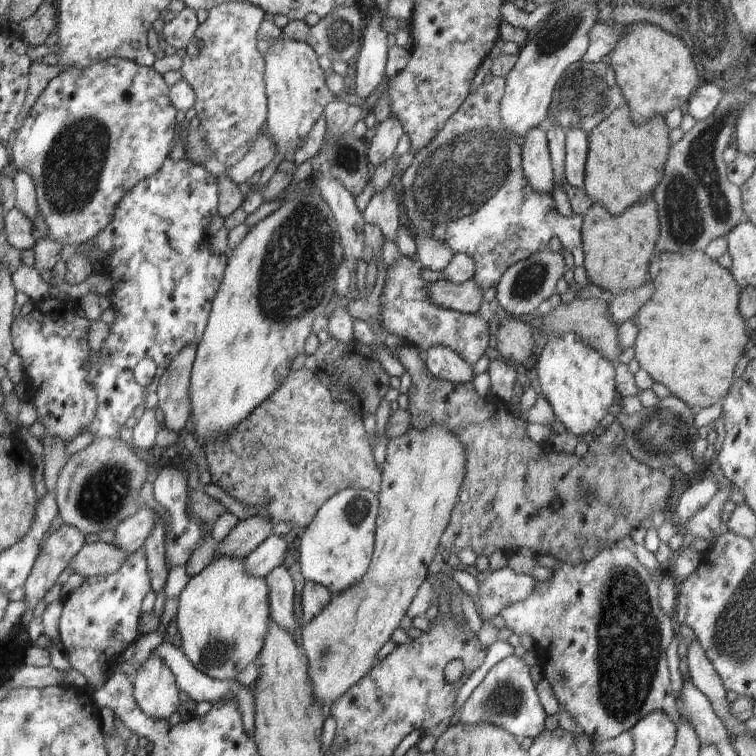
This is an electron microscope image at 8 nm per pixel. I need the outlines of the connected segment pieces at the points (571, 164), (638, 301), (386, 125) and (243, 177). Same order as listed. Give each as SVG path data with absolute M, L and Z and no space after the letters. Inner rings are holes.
M564 128L564 132L566 183L583 189L589 134L578 128Z
M649 280L641 287L630 292L623 292L620 296L616 294L609 294L605 297L608 304L608 312L610 318L616 326L624 324L628 318L633 318L637 310L646 304L650 297L654 296L654 284Z
M394 114L376 124L366 139L367 159L371 168L382 164L396 152L396 144L402 138L402 134L404 134L404 129Z
M264 133L252 143L250 150L246 152L246 156L240 162L226 168L222 174L228 174L234 184L249 184L251 176L266 168L276 154L277 151L270 140L270 134Z

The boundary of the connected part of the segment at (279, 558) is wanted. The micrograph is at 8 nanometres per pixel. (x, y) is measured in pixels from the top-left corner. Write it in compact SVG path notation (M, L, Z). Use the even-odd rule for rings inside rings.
M269 536L244 559L244 568L250 576L258 578L268 576L274 568L283 564L288 550L287 546L284 537Z

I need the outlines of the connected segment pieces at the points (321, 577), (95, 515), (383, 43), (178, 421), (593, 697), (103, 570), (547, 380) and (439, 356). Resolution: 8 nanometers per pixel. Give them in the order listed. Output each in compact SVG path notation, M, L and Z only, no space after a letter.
M347 488L326 500L300 537L298 560L304 579L322 584L332 595L362 580L374 552L379 508L377 493L366 489Z
M120 437L93 440L86 448L68 456L67 459L59 472L54 490L57 512L60 513L64 523L75 526L85 535L99 534L105 530L115 530L123 520L138 512L142 505L140 490L144 483L152 478L149 474L149 464L138 458L133 448Z
M377 8L370 10L362 32L361 47L356 60L356 94L366 99L383 81L389 49L388 34L382 28L383 15Z
M197 345L184 346L174 357L172 364L160 377L156 388L157 411L161 426L177 432L185 428L190 416L190 377L197 353Z
M618 544L615 550L600 551L594 555L593 559L587 559L577 565L561 563L560 568L552 571L552 578L550 580L546 580L545 582L537 581L534 590L532 590L530 596L526 597L526 600L518 602L514 606L506 607L500 612L500 616L504 618L505 626L508 626L516 636L527 634L535 640L535 649L540 654L538 660L543 679L547 680L553 688L559 708L566 710L570 714L571 719L578 722L578 726L586 732L586 736L588 736L592 743L598 742L600 744L600 742L606 742L610 738L616 738L622 732L628 732L638 720L642 720L642 717L648 716L650 712L666 712L666 716L670 716L670 720L675 725L678 724L678 720L681 718L680 712L676 708L676 697L671 687L666 658L666 649L670 642L672 642L673 637L677 636L677 629L671 623L669 615L658 604L658 588L657 580L636 559L635 554Z
M84 543L82 550L72 558L70 568L86 578L118 572L130 554L115 543Z
M568 332L545 342L538 353L535 368L541 393L552 407L557 420L566 426L567 432L579 439L584 434L594 433L616 398L615 364L578 340L574 332Z
M446 346L430 348L426 352L425 365L436 378L445 381L464 384L475 377L474 368Z

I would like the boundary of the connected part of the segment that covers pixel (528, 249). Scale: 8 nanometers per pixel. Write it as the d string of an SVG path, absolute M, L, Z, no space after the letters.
M493 76L490 82L482 82L474 92L468 94L434 140L415 154L413 163L402 175L403 190L398 204L398 224L404 225L411 237L434 238L444 242L454 254L472 257L475 262L474 282L482 291L496 288L507 268L548 249L550 238L557 237L560 240L562 248L573 255L576 267L584 264L581 233L583 216L574 213L561 215L551 194L534 192L526 180L521 145L508 132L500 116L500 101L504 96L505 84L505 78Z

